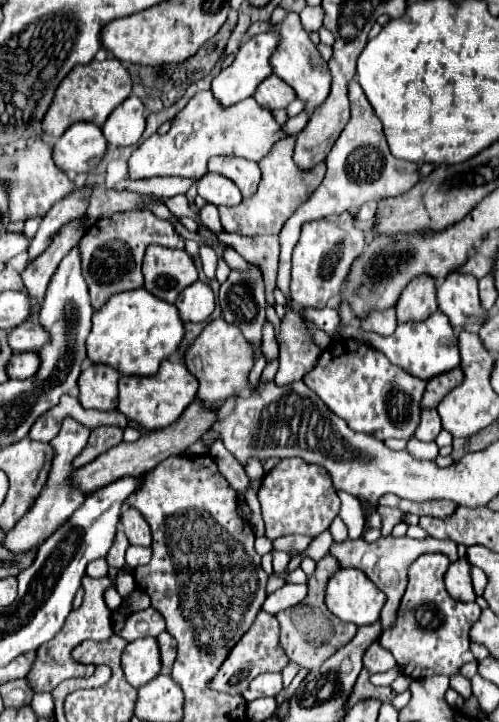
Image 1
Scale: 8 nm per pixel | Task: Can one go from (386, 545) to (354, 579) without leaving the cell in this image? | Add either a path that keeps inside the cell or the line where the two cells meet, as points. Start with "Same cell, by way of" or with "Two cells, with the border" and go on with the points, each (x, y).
Two cells, with the border (338, 567), (351, 567), (362, 570), (371, 579), (371, 582), (381, 592), (385, 593), (386, 602), (381, 610), (380, 619)

